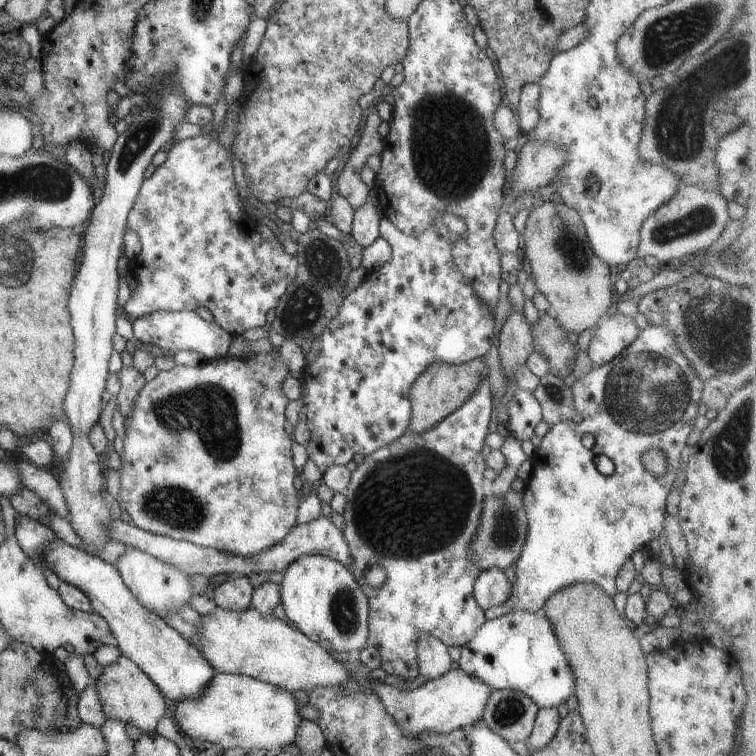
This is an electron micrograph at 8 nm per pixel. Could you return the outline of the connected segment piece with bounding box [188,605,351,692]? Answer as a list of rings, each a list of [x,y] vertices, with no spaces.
[[[215,607],[209,614],[200,616],[200,625],[190,642],[217,673],[245,675],[264,683],[295,692],[311,690],[313,687],[334,687],[351,680],[346,668],[335,660],[322,646],[309,640],[301,631],[273,615],[261,616],[253,607],[232,611]]]

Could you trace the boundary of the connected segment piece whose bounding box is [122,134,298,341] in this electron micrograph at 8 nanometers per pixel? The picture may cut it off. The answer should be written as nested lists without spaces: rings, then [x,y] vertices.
[[[207,134],[187,140],[174,141],[166,152],[165,160],[155,167],[149,178],[142,180],[133,206],[126,216],[127,228],[138,236],[140,242],[139,252],[133,256],[131,262],[127,265],[127,271],[132,272],[133,277],[135,276],[137,289],[122,308],[125,314],[129,315],[129,320],[132,322],[137,317],[153,311],[194,311],[199,306],[205,306],[211,312],[213,322],[218,324],[225,332],[232,334],[236,341],[239,341],[241,332],[249,330],[249,328],[257,328],[257,326],[263,327],[267,323],[265,315],[271,308],[275,308],[278,298],[282,297],[289,283],[295,278],[298,265],[296,256],[287,254],[279,239],[275,238],[270,241],[261,239],[259,234],[255,232],[255,220],[242,209],[241,198],[238,197],[237,188],[233,181],[230,153],[230,149],[219,146],[217,141],[208,138]]]

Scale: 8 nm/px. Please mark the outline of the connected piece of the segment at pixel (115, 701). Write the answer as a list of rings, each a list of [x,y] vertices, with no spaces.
[[[119,655],[115,662],[103,667],[94,686],[103,714],[107,719],[115,719],[124,724],[131,724],[144,733],[153,732],[157,720],[164,716],[164,696],[151,682],[151,679],[125,655]]]

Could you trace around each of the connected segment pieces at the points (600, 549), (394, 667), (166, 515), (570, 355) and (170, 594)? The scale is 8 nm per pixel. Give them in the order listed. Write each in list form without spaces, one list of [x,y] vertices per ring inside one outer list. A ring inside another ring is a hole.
[[[647,323],[644,330],[637,333],[635,340],[626,346],[617,356],[614,356],[609,362],[601,366],[593,366],[592,370],[583,376],[579,377],[571,387],[572,392],[572,405],[576,408],[578,414],[577,420],[561,421],[549,426],[548,431],[541,437],[539,446],[534,447],[533,452],[529,459],[531,460],[532,467],[530,475],[524,481],[524,488],[522,493],[522,503],[524,504],[524,511],[527,519],[527,528],[525,533],[525,540],[517,560],[514,562],[515,579],[510,585],[509,596],[504,600],[503,607],[505,611],[529,611],[533,612],[541,609],[545,599],[549,594],[558,590],[558,588],[573,584],[576,582],[586,582],[596,584],[602,588],[603,592],[612,597],[616,593],[614,578],[617,570],[627,558],[635,550],[640,550],[644,544],[660,536],[662,533],[662,522],[664,521],[667,513],[667,496],[673,488],[673,480],[675,480],[675,473],[678,471],[681,456],[681,449],[685,446],[685,438],[692,430],[694,418],[697,416],[696,407],[699,404],[700,394],[702,389],[701,379],[695,372],[693,365],[687,360],[687,357],[676,346],[672,334],[666,330],[665,327],[651,325]],[[583,434],[589,434],[595,439],[595,443],[591,448],[584,448],[581,445],[581,438]],[[647,449],[659,449],[667,459],[668,465],[666,471],[661,476],[653,476],[649,474],[641,464],[640,456]],[[595,456],[607,456],[613,463],[614,470],[611,474],[605,476],[601,475],[595,469]]]
[[[481,377],[471,396],[437,424],[420,433],[405,432],[388,445],[364,456],[361,464],[350,472],[349,482],[342,492],[345,495],[342,535],[351,560],[347,570],[361,583],[368,600],[365,646],[377,649],[380,668],[384,672],[401,679],[411,681],[419,674],[415,662],[417,635],[428,632],[446,647],[461,646],[486,621],[484,610],[479,608],[472,595],[472,586],[480,570],[470,559],[468,550],[487,491],[481,475],[486,465],[481,448],[491,420],[491,395],[487,378]],[[371,563],[380,564],[386,572],[385,582],[377,590],[367,585],[363,578],[364,568]]]
[[[277,347],[272,348],[267,354],[259,354],[254,358],[230,358],[230,357],[221,357],[211,360],[203,360],[197,366],[186,367],[182,365],[174,365],[168,371],[157,371],[155,377],[149,382],[144,382],[144,385],[139,388],[137,391],[136,397],[134,398],[134,407],[130,411],[130,413],[124,419],[124,432],[125,437],[123,440],[123,451],[121,452],[120,461],[122,462],[120,472],[120,491],[119,491],[119,506],[125,509],[129,518],[131,518],[131,524],[134,527],[143,529],[145,532],[153,533],[154,535],[163,535],[169,538],[172,538],[176,541],[189,541],[197,546],[202,547],[211,547],[215,550],[230,554],[230,555],[239,555],[239,556],[251,556],[256,555],[258,552],[264,551],[266,548],[272,547],[274,544],[281,542],[283,537],[289,532],[289,529],[295,525],[295,516],[296,510],[299,505],[299,501],[297,500],[297,491],[298,485],[293,481],[295,479],[295,464],[293,464],[293,447],[292,442],[289,439],[289,435],[283,429],[283,424],[285,424],[285,416],[283,415],[283,411],[285,410],[286,404],[289,402],[285,395],[281,392],[281,383],[283,378],[289,376],[290,372],[288,371],[286,363],[281,360],[280,355],[278,354]]]
[[[551,312],[540,313],[539,320],[530,327],[530,335],[535,353],[546,358],[551,375],[563,379],[571,373],[577,347],[567,339],[567,332]]]
[[[127,547],[112,565],[137,602],[161,618],[167,611],[174,611],[187,605],[187,599],[192,595],[190,576],[139,549]]]

